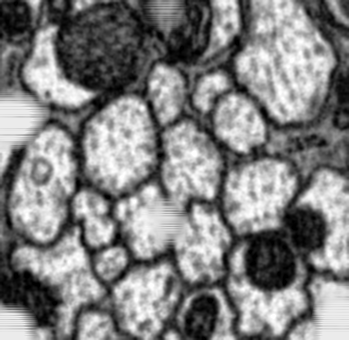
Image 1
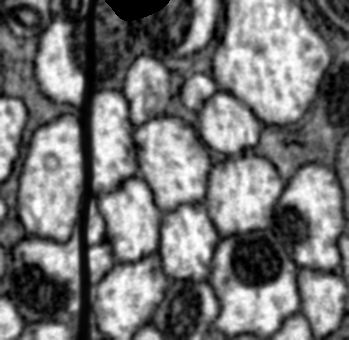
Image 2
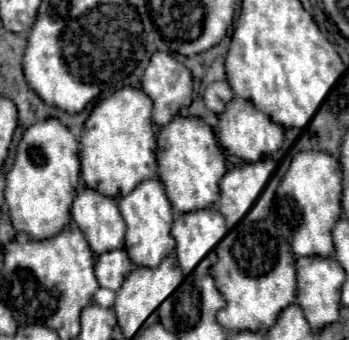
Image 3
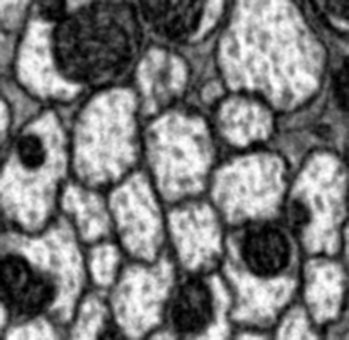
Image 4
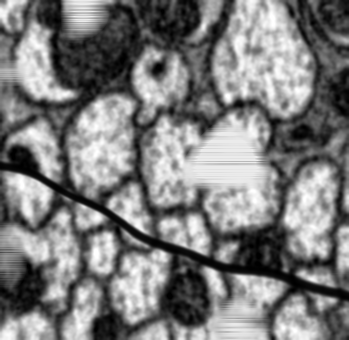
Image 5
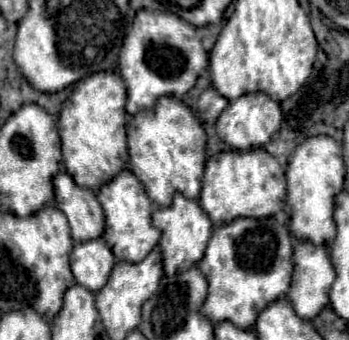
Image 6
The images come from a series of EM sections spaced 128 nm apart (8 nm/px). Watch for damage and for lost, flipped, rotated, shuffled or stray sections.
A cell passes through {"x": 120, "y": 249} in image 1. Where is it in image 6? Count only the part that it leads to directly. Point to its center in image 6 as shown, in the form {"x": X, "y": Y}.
{"x": 92, "y": 263}

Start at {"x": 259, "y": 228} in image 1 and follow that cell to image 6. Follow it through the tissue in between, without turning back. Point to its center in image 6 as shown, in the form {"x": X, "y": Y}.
{"x": 250, "y": 184}

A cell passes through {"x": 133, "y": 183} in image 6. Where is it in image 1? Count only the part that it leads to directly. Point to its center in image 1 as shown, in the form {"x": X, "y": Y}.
{"x": 144, "y": 220}

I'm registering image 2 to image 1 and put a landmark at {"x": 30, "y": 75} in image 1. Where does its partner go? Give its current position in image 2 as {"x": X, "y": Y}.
{"x": 44, "y": 75}

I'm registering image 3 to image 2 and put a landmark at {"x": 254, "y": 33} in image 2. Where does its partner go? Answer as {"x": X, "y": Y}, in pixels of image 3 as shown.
{"x": 270, "y": 37}

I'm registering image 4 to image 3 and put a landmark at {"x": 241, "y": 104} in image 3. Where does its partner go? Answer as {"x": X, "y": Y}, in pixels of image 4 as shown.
{"x": 235, "y": 96}

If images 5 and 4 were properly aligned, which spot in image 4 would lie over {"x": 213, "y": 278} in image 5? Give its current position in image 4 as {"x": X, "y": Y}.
{"x": 214, "y": 285}

